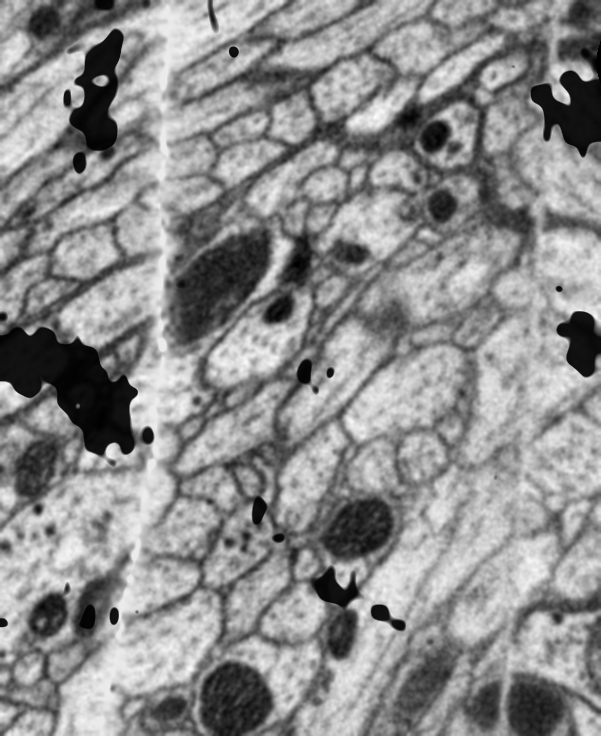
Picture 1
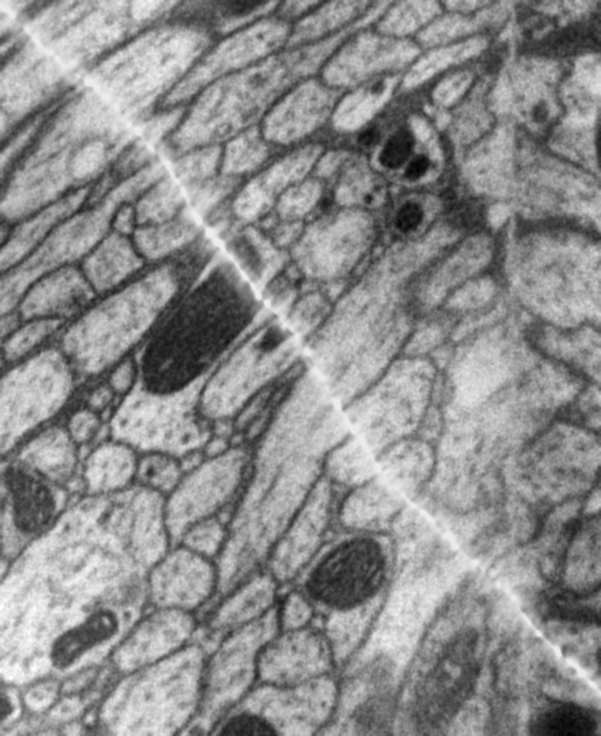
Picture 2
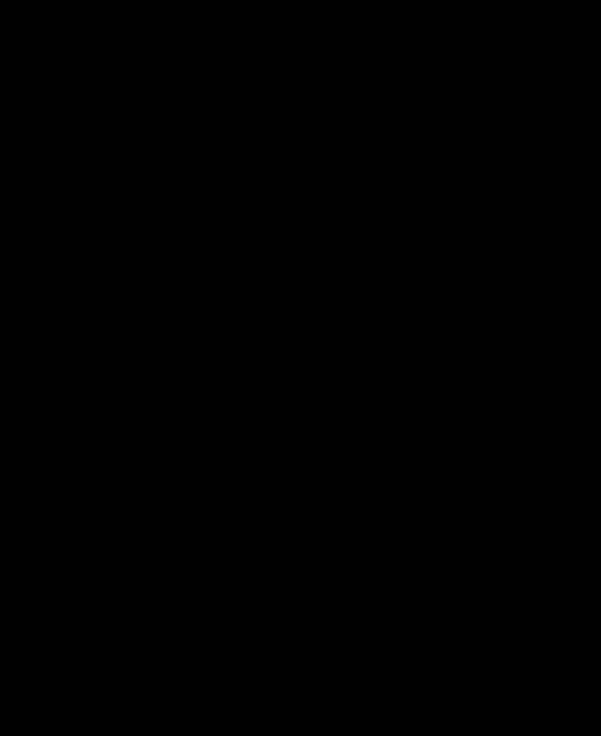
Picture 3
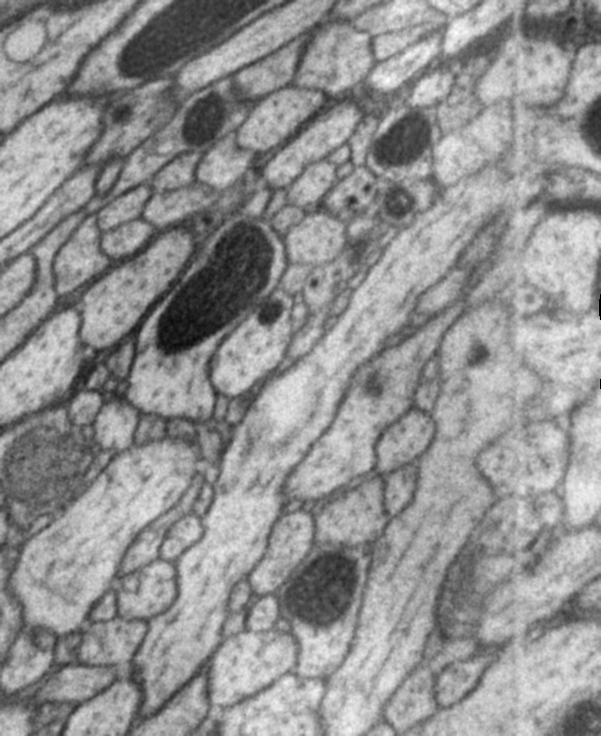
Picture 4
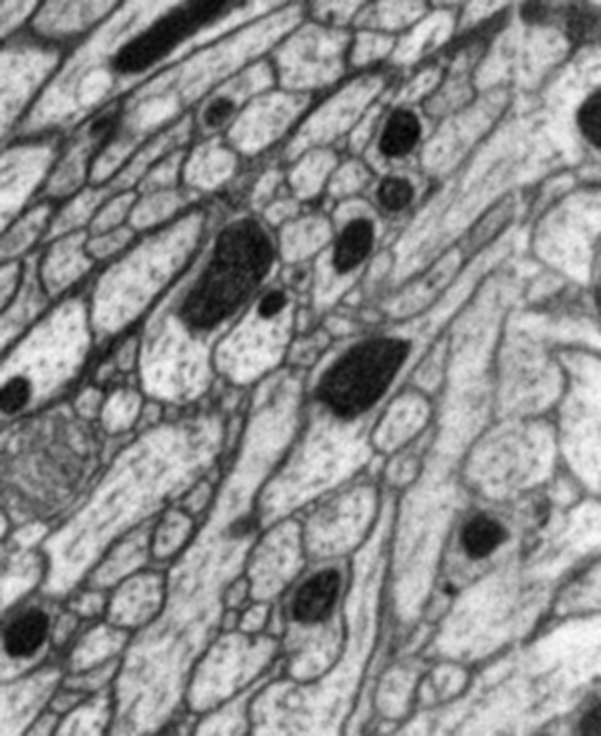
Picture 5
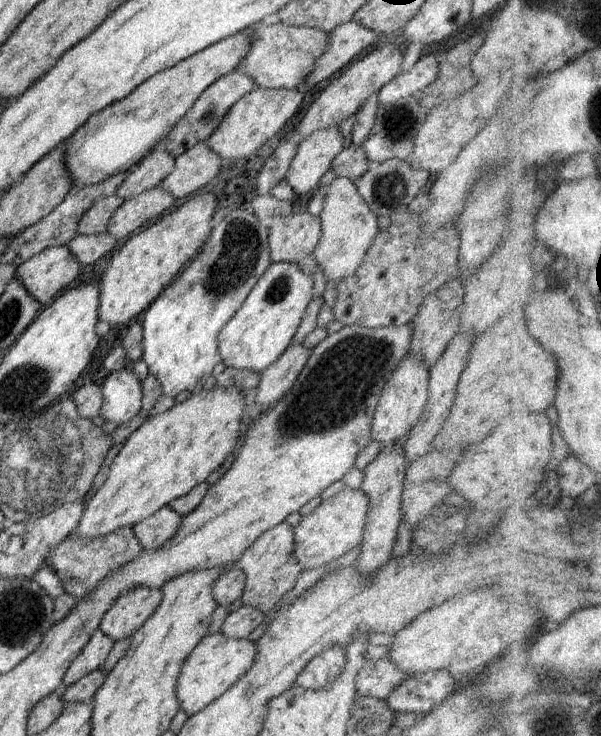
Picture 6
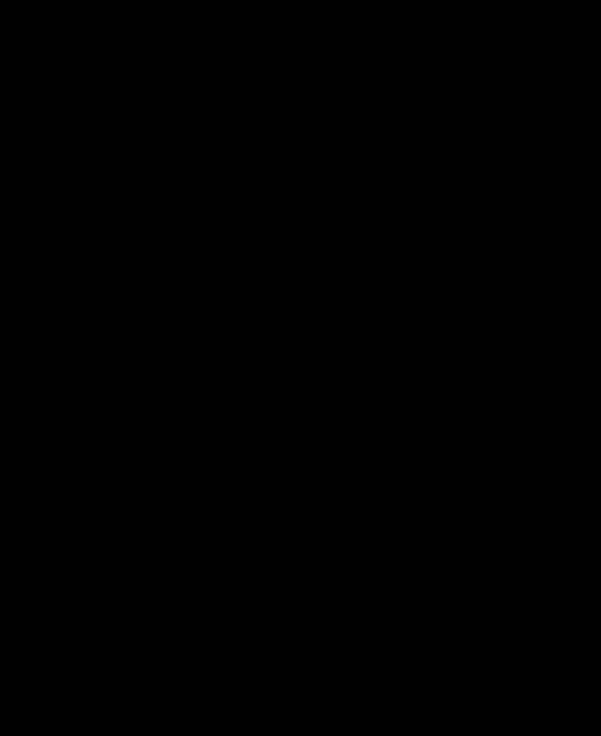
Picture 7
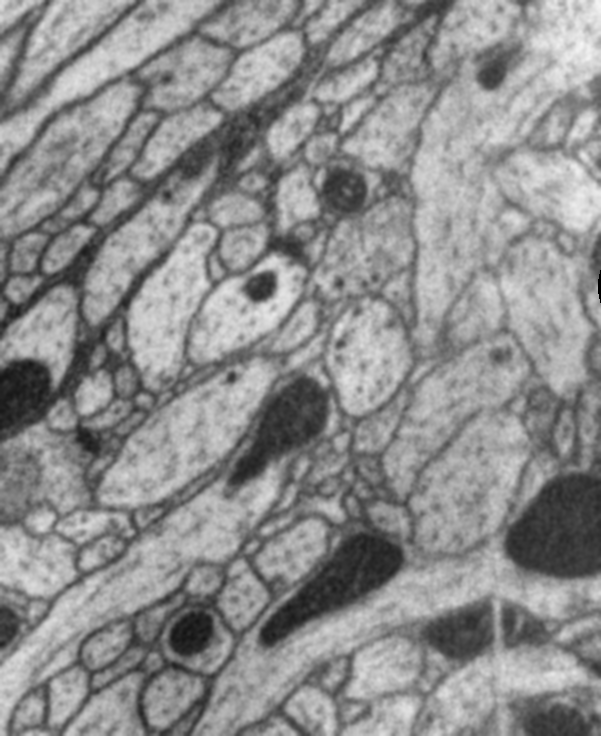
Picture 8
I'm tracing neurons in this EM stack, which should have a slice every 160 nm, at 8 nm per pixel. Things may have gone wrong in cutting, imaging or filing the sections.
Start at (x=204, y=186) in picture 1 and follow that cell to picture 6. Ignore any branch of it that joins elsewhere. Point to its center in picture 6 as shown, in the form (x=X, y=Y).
(x=86, y=249)

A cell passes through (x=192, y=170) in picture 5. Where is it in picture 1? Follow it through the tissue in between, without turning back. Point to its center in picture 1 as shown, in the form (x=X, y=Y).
(x=294, y=122)

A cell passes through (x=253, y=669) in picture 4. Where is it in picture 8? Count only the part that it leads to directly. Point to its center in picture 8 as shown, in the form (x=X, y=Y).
(x=167, y=697)

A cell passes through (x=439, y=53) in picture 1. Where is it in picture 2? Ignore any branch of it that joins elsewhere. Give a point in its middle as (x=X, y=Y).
(x=366, y=54)

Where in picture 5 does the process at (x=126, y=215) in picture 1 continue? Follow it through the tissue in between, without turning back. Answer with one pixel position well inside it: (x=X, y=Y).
(x=65, y=265)

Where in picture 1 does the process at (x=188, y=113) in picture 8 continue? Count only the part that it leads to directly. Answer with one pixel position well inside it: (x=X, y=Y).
(x=337, y=93)

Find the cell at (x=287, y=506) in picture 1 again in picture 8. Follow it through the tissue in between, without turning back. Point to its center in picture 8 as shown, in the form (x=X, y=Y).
(x=244, y=598)

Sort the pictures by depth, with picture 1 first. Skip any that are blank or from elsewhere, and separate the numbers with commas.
1, 2, 4, 5, 6, 8

